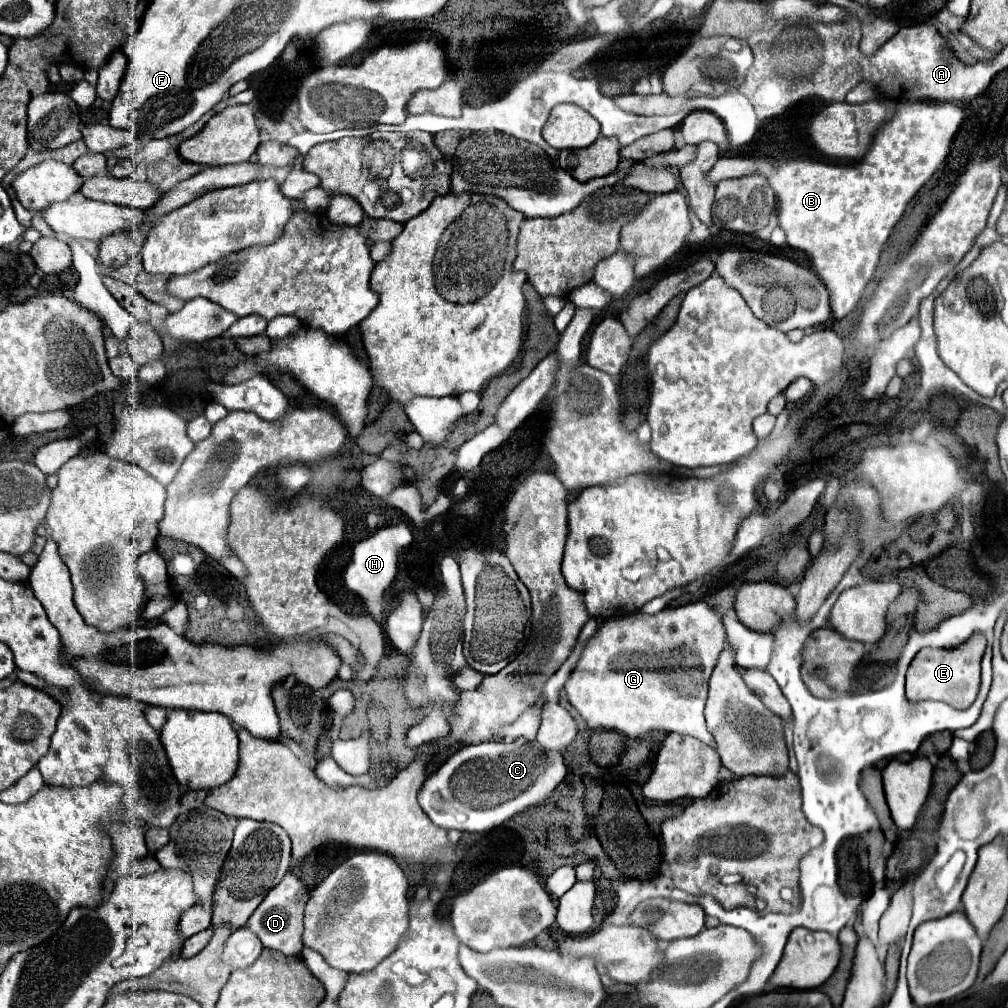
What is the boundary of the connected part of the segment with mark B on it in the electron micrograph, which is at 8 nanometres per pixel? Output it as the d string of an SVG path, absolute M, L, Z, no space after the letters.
M902 100L896 106L896 114L886 120L874 134L868 152L862 160L854 164L824 164L812 160L792 160L792 162L770 162L758 158L730 158L722 156L710 170L710 180L718 184L724 178L738 178L750 172L758 172L762 164L762 174L770 180L774 194L778 198L778 220L780 228L786 232L786 242L792 248L804 250L812 258L812 268L818 272L820 280L830 292L830 306L836 320L846 318L858 304L866 284L878 266L882 246L886 244L892 228L902 218L908 202L914 194L932 178L950 152L950 144L958 126L964 118L964 110L956 102L908 102Z

